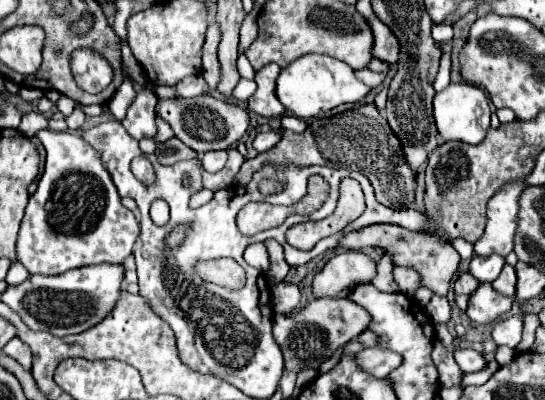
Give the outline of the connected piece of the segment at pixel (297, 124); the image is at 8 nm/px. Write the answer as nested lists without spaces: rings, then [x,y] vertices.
[[[282,116],[282,128],[292,130],[292,132],[304,132],[306,130],[306,122],[296,118],[296,116]]]

